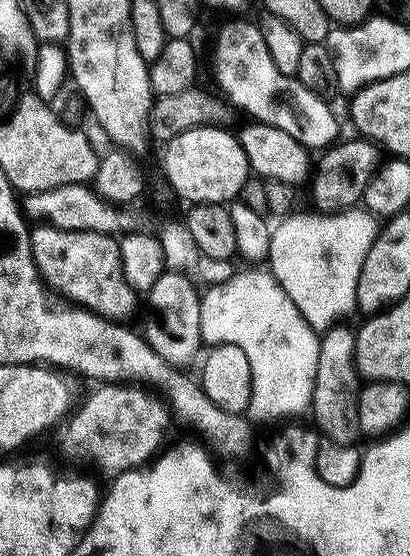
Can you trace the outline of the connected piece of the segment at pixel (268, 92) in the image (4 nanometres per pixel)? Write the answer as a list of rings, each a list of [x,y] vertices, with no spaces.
[[[234,20],[226,23],[218,32],[214,46],[214,76],[222,88],[221,93],[234,105],[234,103],[246,110],[257,123],[265,126],[280,128],[296,138],[302,146],[309,150],[325,149],[335,143],[339,137],[338,120],[330,110],[330,104],[318,94],[308,91],[298,82],[297,77],[289,76],[280,72],[268,55],[268,48],[263,40],[263,33],[260,32],[257,23],[244,20]]]

